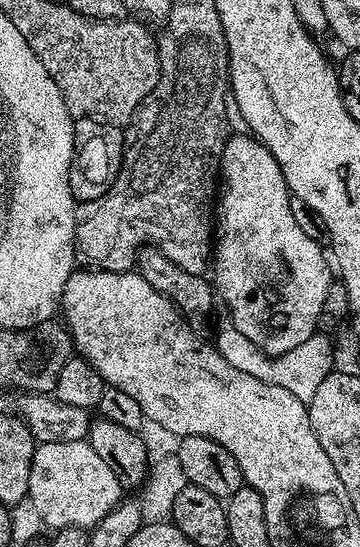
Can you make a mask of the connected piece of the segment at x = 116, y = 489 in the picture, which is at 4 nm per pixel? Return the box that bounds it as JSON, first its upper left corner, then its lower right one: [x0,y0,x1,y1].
[27,440,124,530]

